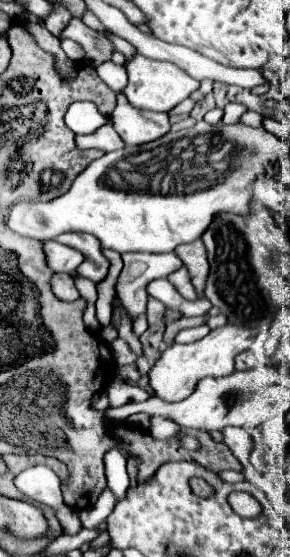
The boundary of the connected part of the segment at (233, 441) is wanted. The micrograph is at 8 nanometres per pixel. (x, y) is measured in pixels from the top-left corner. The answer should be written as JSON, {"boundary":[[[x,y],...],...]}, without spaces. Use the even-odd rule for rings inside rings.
{"boundary":[[[225,426],[223,432],[227,432],[225,444],[231,448],[231,452],[239,458],[239,462],[245,466],[249,462],[249,452],[251,452],[251,436],[237,426]]]}

